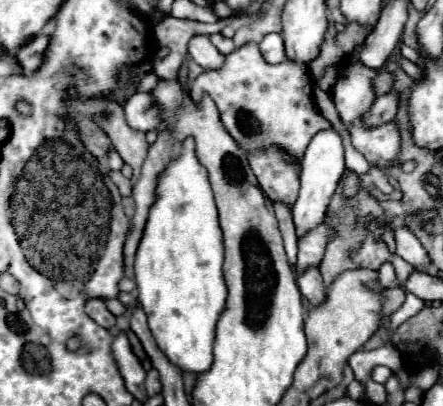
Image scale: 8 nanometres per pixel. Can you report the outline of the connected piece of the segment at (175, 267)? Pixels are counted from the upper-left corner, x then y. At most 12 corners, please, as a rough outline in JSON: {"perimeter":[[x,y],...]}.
{"perimeter":[[193,139],[159,177],[137,299],[181,371],[213,365],[223,235]]}

